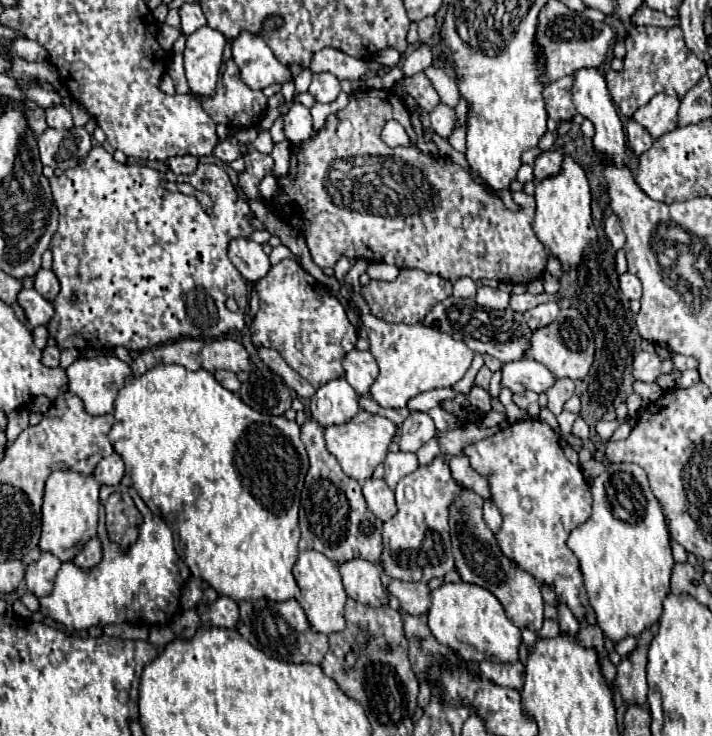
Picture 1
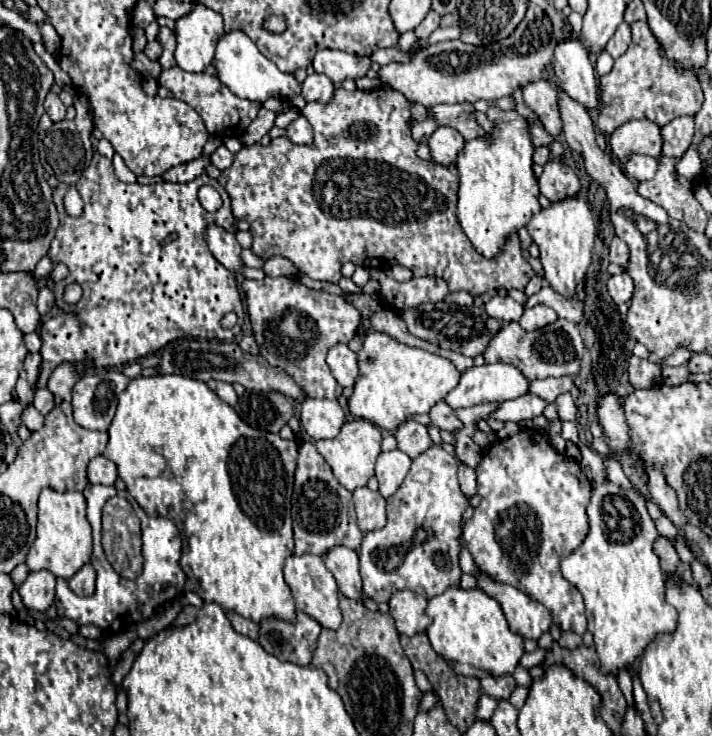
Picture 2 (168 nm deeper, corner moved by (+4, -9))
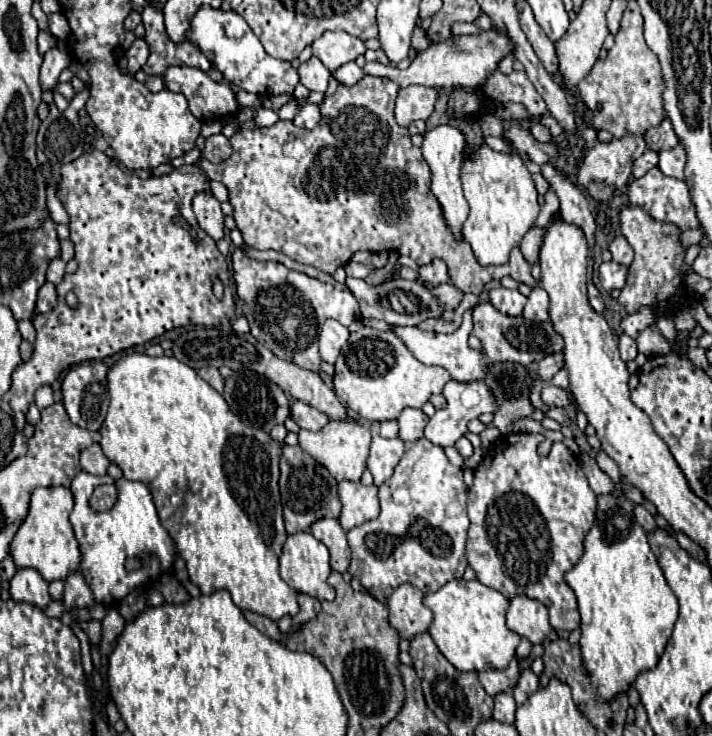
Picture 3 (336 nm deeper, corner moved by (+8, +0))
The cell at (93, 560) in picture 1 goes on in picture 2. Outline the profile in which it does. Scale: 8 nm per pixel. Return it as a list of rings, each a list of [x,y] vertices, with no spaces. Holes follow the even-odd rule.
[[[90,562],[84,564],[84,566],[68,580],[70,588],[72,588],[76,594],[80,594],[80,596],[92,594],[94,582],[96,582],[96,570],[94,570],[94,566],[92,566]]]

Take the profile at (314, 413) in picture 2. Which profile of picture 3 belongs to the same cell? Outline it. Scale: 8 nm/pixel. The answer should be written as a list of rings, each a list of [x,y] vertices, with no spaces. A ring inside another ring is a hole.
[[[302,401],[292,403],[290,417],[300,425],[300,429],[306,429],[306,431],[318,431],[328,423],[328,417],[324,413],[320,413],[318,409],[314,409]]]

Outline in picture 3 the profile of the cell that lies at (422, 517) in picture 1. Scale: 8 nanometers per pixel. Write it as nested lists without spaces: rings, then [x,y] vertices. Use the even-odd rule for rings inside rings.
[[[414,441],[394,475],[380,485],[380,515],[348,531],[352,561],[348,573],[380,603],[386,603],[394,587],[412,583],[424,595],[438,591],[444,583],[460,579],[466,563],[466,533],[468,489],[462,479],[462,469],[454,467],[444,449],[430,441]]]

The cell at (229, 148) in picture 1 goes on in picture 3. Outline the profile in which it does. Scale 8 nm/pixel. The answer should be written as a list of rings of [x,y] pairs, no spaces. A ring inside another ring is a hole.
[[[222,133],[212,135],[212,137],[206,139],[206,147],[204,147],[204,151],[202,151],[202,157],[204,157],[204,159],[208,159],[210,163],[222,163],[222,161],[226,161],[230,155],[232,155],[232,147],[230,147],[228,139],[226,139]]]

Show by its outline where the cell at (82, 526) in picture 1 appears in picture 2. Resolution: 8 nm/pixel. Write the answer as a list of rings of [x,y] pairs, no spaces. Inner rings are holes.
[[[44,488],[38,500],[38,528],[36,540],[28,550],[26,564],[30,570],[50,570],[54,576],[70,580],[80,566],[90,562],[92,554],[92,528],[86,520],[86,498],[82,492],[66,490],[56,492]]]

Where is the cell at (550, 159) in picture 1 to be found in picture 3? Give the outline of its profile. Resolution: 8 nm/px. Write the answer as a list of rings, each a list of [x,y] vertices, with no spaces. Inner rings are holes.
[[[544,165],[542,175],[554,187],[554,191],[560,199],[560,217],[566,223],[580,227],[582,233],[586,235],[588,245],[594,245],[594,241],[596,241],[596,235],[594,235],[596,233],[596,221],[594,221],[594,217],[588,209],[588,201],[586,201],[584,193],[576,185],[572,185],[554,165]]]

